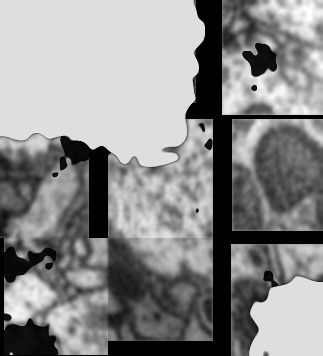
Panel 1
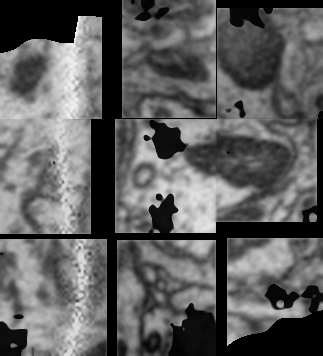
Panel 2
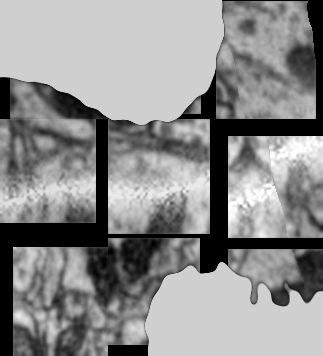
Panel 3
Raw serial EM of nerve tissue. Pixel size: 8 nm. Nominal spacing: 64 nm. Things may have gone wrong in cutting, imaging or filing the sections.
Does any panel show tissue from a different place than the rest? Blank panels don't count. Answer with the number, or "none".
none

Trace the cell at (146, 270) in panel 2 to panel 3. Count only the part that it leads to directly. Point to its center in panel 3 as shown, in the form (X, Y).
(45, 143)

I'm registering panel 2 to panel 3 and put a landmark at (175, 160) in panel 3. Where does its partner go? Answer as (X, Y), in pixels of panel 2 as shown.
(136, 144)

